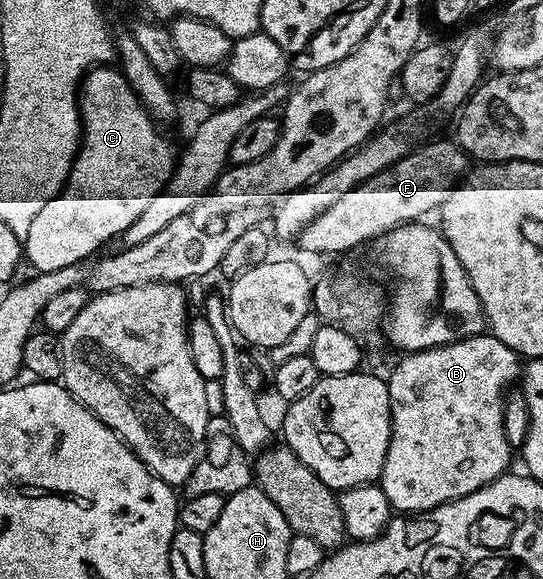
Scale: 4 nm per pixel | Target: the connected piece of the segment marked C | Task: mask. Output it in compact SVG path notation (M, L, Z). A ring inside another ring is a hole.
M107 64L87 71L79 96L81 122L81 145L75 161L71 163L71 177L67 179L65 192L59 193L29 224L29 232L22 239L26 261L32 262L38 273L57 272L57 268L69 268L69 264L87 262L94 250L99 250L110 238L118 239L149 208L149 200L171 178L175 169L176 155L171 155L171 146L159 135L152 115L140 105L127 79L118 69L110 70Z

